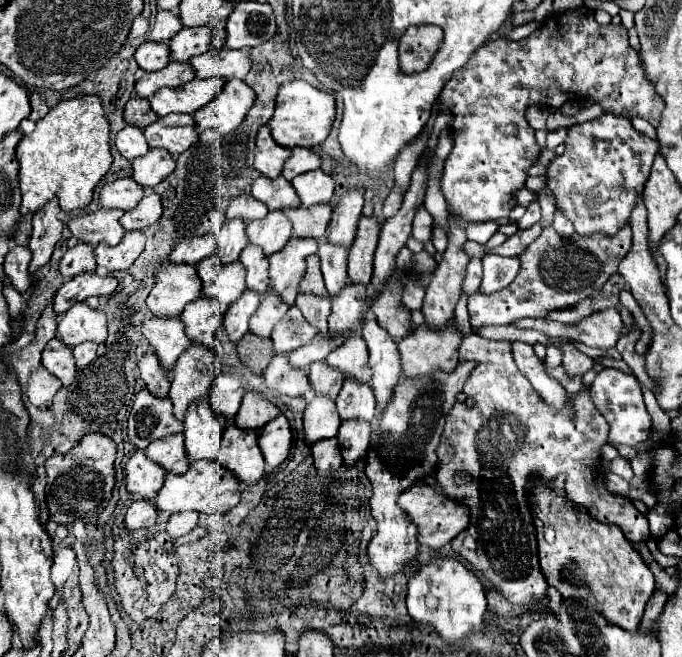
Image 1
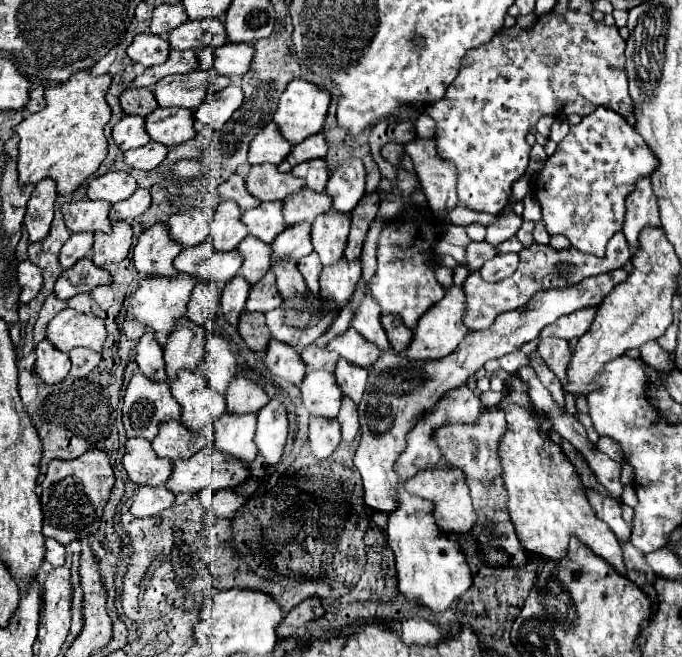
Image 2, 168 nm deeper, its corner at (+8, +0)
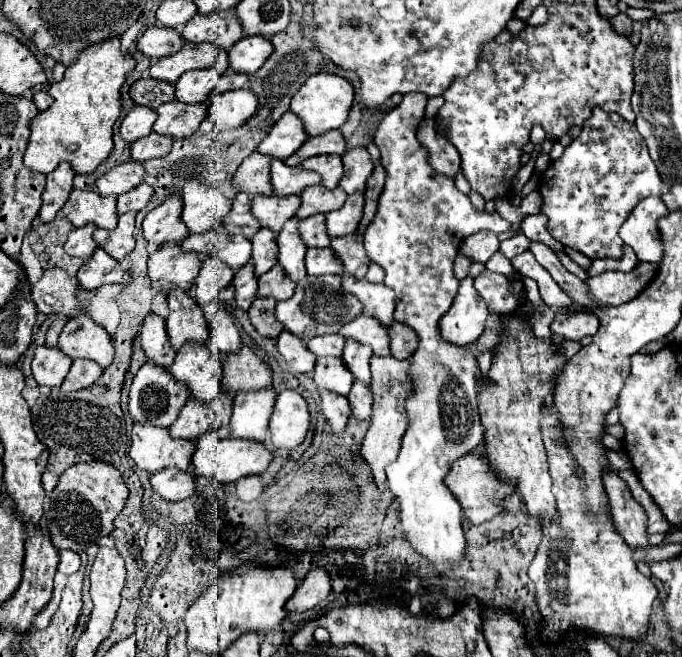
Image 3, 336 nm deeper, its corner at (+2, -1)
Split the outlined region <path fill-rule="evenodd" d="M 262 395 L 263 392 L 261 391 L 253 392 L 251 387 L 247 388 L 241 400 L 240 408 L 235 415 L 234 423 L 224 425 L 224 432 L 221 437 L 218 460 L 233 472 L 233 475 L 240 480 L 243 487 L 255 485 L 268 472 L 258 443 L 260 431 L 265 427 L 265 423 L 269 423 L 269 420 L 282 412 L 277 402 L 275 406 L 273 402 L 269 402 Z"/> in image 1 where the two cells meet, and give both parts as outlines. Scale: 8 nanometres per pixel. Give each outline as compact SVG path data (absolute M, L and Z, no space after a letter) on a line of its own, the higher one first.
M251 387L247 388L235 415L234 424L238 428L261 431L265 427L265 423L269 423L269 420L282 412L277 402L275 406L262 395L261 391L253 392Z
M224 425L218 460L229 468L243 487L255 485L268 472L263 453L259 448L259 430Z

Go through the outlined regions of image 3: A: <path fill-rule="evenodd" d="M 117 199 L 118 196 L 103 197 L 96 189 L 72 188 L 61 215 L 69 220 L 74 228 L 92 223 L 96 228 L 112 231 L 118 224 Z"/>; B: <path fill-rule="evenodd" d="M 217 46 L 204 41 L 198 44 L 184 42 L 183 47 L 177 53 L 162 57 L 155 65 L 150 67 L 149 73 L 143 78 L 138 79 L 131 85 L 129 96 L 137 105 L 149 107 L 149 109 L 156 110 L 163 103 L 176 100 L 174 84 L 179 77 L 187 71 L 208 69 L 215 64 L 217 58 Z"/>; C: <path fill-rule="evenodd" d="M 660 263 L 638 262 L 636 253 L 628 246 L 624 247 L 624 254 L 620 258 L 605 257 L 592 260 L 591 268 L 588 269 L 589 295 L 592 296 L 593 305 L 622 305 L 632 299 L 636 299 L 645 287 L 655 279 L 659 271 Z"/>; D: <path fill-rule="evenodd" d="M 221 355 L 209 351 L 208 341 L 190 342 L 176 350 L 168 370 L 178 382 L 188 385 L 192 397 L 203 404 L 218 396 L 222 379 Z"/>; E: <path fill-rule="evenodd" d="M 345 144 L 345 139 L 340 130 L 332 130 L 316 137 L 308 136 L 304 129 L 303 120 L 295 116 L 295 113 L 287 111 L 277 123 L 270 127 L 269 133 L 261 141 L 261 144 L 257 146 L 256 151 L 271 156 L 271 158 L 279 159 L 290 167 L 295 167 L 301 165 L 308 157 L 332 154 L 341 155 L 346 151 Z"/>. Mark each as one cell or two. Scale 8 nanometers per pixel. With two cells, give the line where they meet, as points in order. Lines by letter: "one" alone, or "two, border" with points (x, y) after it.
A: one
B: two, border (147, 74), (158, 80), (168, 81), (173, 84)
C: two, border (638, 264), (628, 271), (607, 270), (589, 278)
D: one
E: two, border (309, 136), (297, 148), (283, 161)

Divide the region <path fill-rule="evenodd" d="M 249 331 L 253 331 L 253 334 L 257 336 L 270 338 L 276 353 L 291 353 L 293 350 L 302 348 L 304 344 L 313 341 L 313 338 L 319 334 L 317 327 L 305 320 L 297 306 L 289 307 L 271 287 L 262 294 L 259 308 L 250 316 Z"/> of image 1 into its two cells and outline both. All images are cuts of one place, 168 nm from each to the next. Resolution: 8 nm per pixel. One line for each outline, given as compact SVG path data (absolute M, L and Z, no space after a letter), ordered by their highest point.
M270 287L262 294L259 308L250 316L249 331L257 336L270 338L274 326L287 314L289 308Z
M290 306L287 314L274 326L270 339L276 353L291 353L318 336L318 329L309 324L297 306Z

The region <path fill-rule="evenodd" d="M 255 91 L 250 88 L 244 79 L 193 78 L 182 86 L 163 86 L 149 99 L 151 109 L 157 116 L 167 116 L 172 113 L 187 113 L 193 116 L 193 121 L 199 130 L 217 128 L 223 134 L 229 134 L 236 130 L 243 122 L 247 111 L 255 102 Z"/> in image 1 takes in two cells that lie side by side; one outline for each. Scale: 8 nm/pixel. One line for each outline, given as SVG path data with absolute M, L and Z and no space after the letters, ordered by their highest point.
M196 77L182 86L163 86L149 99L151 109L160 117L172 113L192 115L217 96L225 81L226 79L220 77L206 79Z
M244 79L225 81L211 102L193 112L193 121L199 130L217 128L219 132L229 134L243 122L255 99L255 91Z

